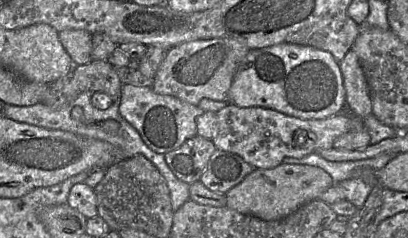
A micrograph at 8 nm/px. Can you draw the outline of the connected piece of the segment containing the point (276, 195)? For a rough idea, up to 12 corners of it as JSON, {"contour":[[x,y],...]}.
{"contour":[[315,166],[255,169],[226,207],[278,220],[333,184]]}

